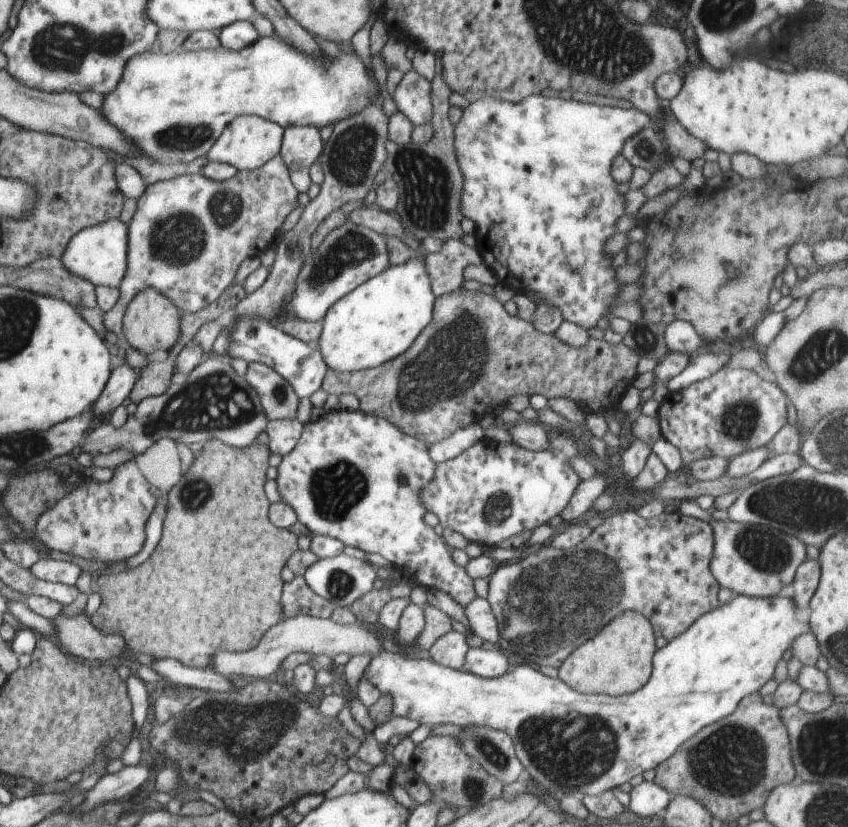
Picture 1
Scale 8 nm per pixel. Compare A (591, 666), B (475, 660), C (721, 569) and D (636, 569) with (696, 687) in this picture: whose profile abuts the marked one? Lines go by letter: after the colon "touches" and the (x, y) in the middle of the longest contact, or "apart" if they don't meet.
A: touches (606, 693)
B: touches (484, 677)
C: touches (755, 596)
D: touches (693, 622)

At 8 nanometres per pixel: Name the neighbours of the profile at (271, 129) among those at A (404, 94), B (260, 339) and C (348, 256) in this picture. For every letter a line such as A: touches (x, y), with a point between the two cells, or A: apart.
A: apart
B: apart
C: apart

